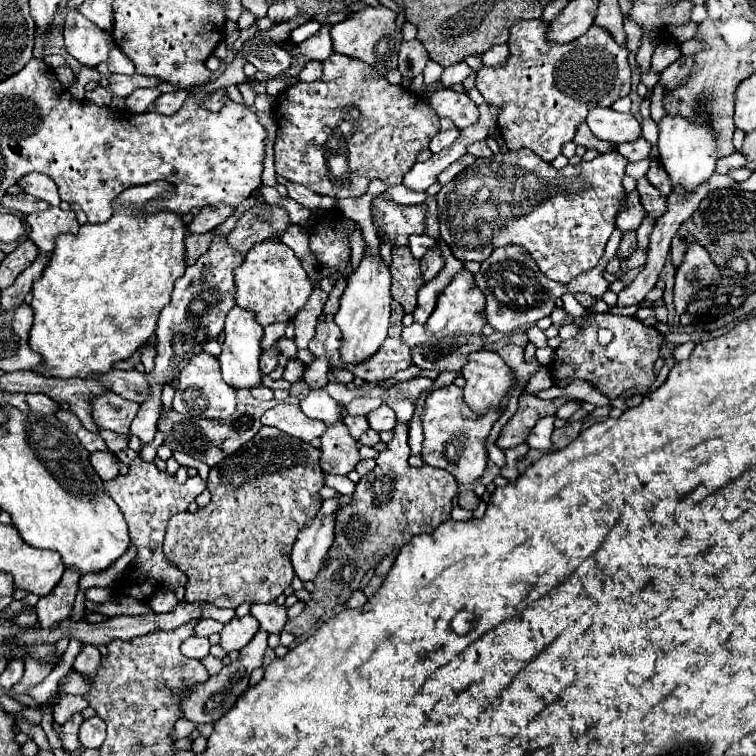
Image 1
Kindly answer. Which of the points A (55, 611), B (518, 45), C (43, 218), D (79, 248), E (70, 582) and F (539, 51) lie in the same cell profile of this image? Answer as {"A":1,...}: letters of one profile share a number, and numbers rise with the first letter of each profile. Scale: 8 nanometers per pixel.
{"A":1,"B":2,"C":3,"D":4,"E":1,"F":2}

